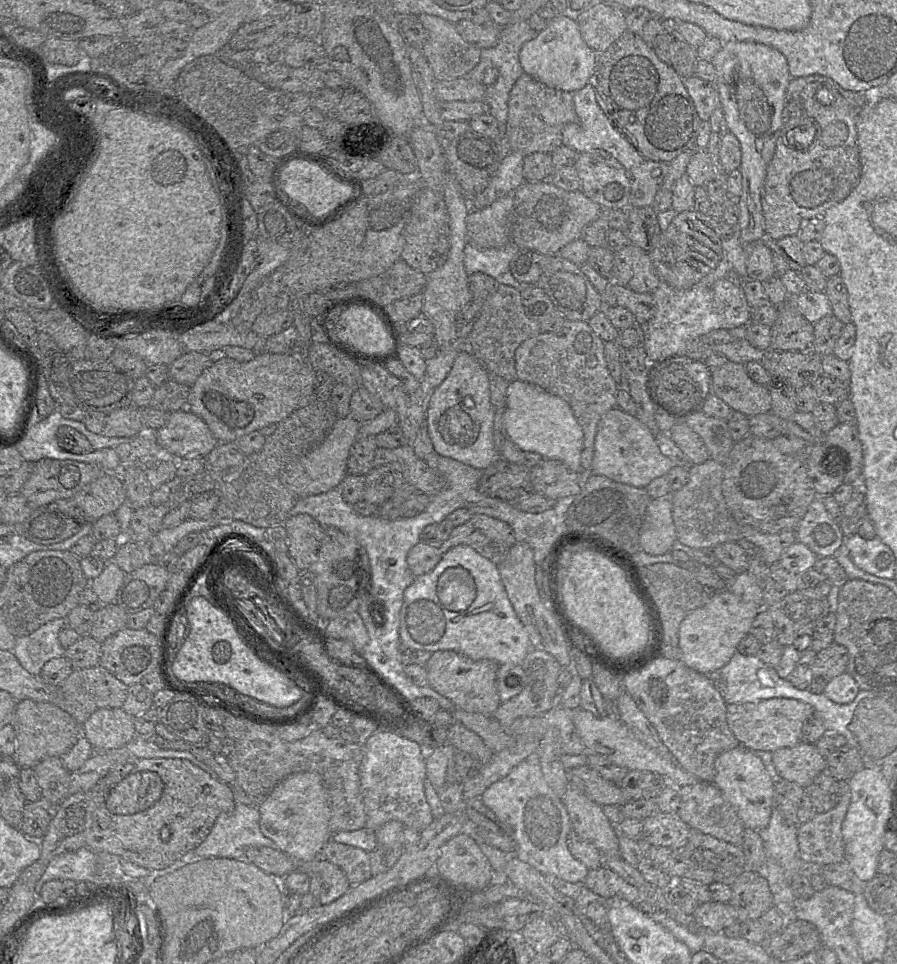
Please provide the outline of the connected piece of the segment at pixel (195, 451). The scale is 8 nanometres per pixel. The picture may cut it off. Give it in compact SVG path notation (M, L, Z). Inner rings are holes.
M188 408L171 412L168 422L156 431L156 440L177 461L189 456L206 457L219 444L207 424Z

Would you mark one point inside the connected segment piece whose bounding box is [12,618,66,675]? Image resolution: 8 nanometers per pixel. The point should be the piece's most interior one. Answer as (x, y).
(33, 651)

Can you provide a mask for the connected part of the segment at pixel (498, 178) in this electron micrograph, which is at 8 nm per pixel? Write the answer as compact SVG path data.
M511 151L502 161L494 178L486 189L470 202L470 209L487 207L497 199L512 194L525 180L523 154Z

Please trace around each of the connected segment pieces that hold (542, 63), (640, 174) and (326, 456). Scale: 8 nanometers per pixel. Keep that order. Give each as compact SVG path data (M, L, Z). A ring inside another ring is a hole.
M558 14L536 38L523 44L519 59L524 73L547 87L575 92L594 79L597 53L583 40L576 18Z
M644 160L639 166L628 170L630 207L651 206L668 172L668 164Z
M350 414L346 417L338 418L326 439L316 449L304 456L294 459L282 469L280 472L280 480L289 489L293 490L298 498L318 495L337 488L341 484L344 477L348 474L348 457L352 446L360 437L361 425L362 423L356 420Z

